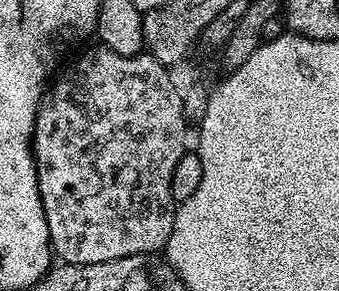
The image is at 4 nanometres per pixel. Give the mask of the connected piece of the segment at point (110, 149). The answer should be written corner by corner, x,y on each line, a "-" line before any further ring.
95,44
58,79
55,77
43,93
32,149
38,165
38,191
48,220
50,249
61,261
100,264
124,256
150,256
165,247
176,209
170,191
172,172
176,172
180,156
188,150
188,119
184,116
182,94
174,87
170,74
171,71
148,52
120,56
120,52

